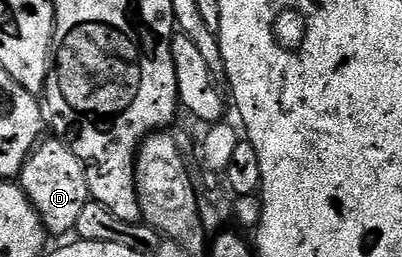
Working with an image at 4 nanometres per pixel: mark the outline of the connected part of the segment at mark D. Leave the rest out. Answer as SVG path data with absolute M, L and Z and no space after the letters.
M57 138L43 139L30 153L22 168L20 187L32 202L40 222L51 237L71 235L76 218L80 218L84 206L91 203L86 165L80 162L80 158L76 158L76 154L72 154L64 141Z

